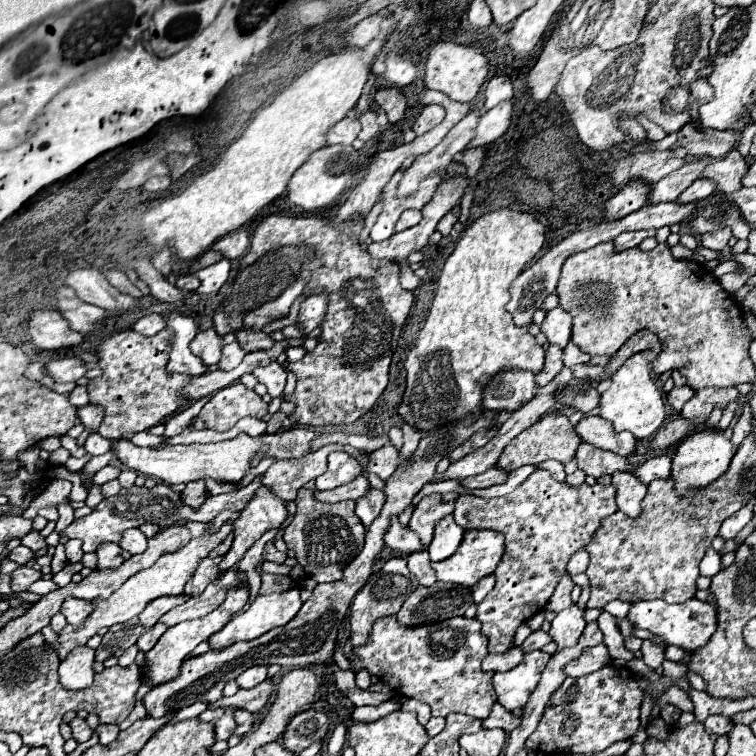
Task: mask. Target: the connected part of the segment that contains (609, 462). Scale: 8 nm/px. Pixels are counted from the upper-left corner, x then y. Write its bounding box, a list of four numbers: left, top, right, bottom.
[576,441,630,477]

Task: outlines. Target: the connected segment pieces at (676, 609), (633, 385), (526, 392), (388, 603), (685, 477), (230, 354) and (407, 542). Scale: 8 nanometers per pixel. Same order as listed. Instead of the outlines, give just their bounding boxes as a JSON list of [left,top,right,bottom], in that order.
[[628,597,716,653],[600,353,666,439],[482,369,534,411],[350,557,418,645],[672,431,734,497],[218,343,246,371],[384,517,422,555]]

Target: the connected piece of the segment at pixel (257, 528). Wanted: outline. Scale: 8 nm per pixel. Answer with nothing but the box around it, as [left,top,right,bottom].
[220,487,286,573]

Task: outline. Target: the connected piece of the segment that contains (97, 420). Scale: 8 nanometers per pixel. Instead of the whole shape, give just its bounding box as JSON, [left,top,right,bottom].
[78,405,102,429]

